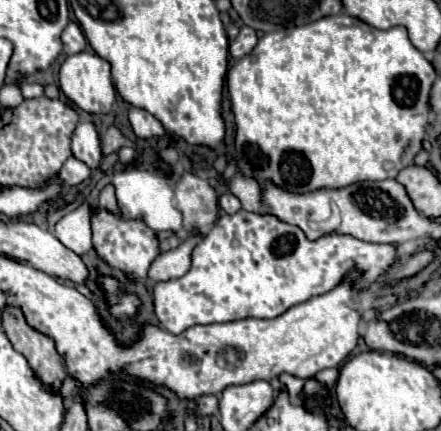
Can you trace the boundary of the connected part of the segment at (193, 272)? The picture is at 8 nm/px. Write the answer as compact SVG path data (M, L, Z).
M238 210L232 216L220 216L214 228L196 244L196 248L192 250L192 268L182 278L158 282L154 286L156 316L160 320L160 326L170 334L182 334L196 324L232 322L242 318L276 318L290 306L332 290L352 268L358 268L362 272L360 288L366 290L372 282L382 280L382 274L392 262L394 248L388 244L366 244L346 234L326 234L310 242L300 228L284 224L274 216L260 216Z

